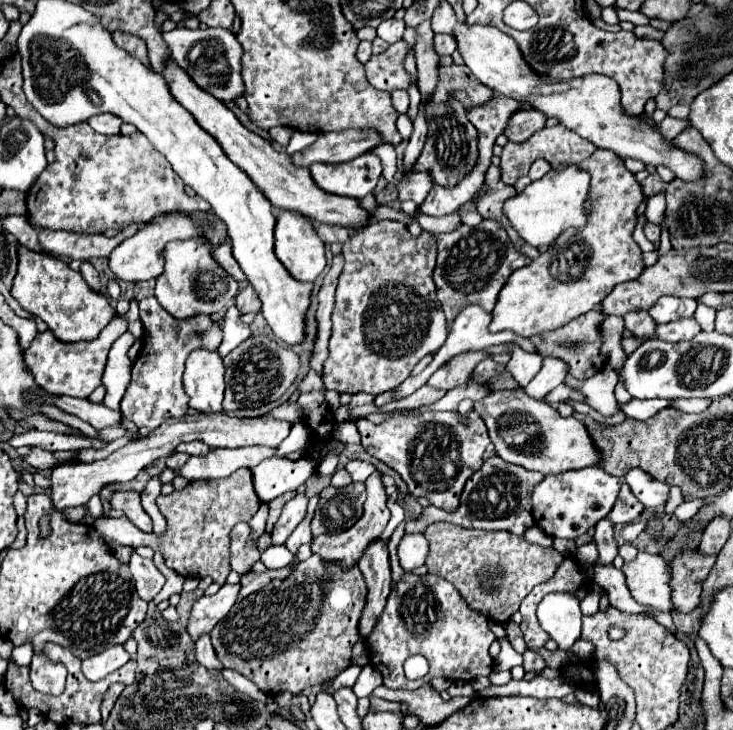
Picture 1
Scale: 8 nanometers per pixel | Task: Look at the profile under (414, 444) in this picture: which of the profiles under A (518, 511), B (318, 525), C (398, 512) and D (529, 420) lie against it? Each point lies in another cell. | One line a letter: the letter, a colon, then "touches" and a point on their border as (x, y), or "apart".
A: touches (461, 492)
B: apart
C: apart
D: touches (484, 424)

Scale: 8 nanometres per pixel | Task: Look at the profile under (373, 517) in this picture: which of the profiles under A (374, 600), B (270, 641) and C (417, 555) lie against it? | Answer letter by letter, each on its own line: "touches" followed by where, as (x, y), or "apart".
A: touches (364, 552)
B: touches (332, 564)
C: apart

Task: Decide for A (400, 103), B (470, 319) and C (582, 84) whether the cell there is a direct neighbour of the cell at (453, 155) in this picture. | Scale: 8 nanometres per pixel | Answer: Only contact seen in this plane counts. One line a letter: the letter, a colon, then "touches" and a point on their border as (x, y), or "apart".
A: apart
B: apart
C: touches (471, 72)

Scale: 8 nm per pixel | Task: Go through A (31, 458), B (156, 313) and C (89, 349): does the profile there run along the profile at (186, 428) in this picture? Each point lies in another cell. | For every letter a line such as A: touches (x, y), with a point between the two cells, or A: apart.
A: touches (64, 463)
B: touches (162, 423)
C: apart

